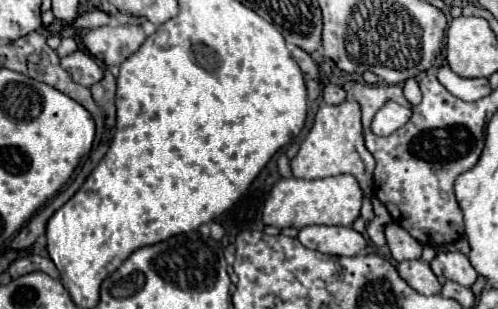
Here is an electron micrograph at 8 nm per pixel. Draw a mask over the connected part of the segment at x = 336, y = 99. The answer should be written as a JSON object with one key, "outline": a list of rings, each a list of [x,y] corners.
{"outline":[[[326,86],[324,88],[324,102],[326,104],[342,104],[346,100],[346,92],[340,86]]]}

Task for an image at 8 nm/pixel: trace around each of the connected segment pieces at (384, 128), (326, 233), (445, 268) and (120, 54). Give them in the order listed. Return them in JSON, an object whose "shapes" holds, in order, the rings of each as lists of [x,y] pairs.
{"shapes":[[[[388,102],[384,104],[384,108],[380,108],[380,112],[376,112],[372,122],[372,132],[376,132],[378,136],[390,136],[398,128],[402,128],[410,120],[410,116],[412,110],[408,106]]],[[[306,226],[298,232],[298,240],[322,254],[356,256],[366,248],[366,240],[350,226]]],[[[438,250],[438,254],[430,262],[430,268],[436,276],[440,276],[444,280],[452,280],[452,282],[466,286],[466,288],[470,288],[478,280],[478,272],[470,264],[468,256],[464,256],[460,252]]],[[[100,26],[84,36],[84,46],[106,66],[120,66],[144,40],[146,34],[140,26]]]]}

